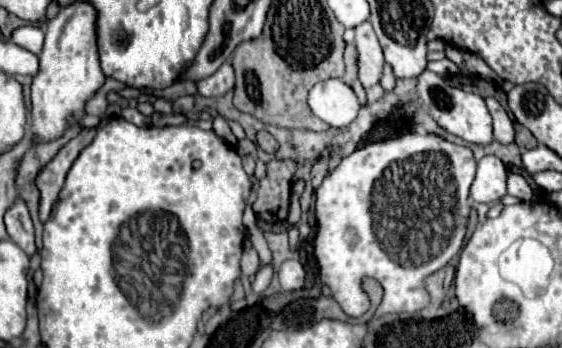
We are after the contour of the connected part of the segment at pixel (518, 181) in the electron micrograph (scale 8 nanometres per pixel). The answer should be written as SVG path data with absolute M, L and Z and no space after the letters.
M512 172L508 174L508 194L516 196L516 198L520 198L524 202L530 202L534 198L534 192L532 192L530 184L524 180L524 176L512 174Z

